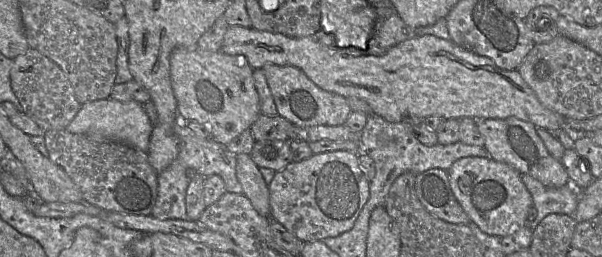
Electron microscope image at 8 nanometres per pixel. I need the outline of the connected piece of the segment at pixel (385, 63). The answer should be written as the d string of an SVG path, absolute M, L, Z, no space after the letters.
M229 26L222 42L222 53L245 56L253 69L266 64L294 66L302 70L319 88L345 98L357 97L366 101L373 114L389 122L403 122L436 116L442 119L472 117L475 119L506 119L515 117L548 131L570 130L566 118L545 106L526 84L517 70L503 70L484 56L470 52L454 42L431 35L416 36L389 49L361 50L338 48L321 43L316 37L292 38L279 33L259 31L242 26Z

